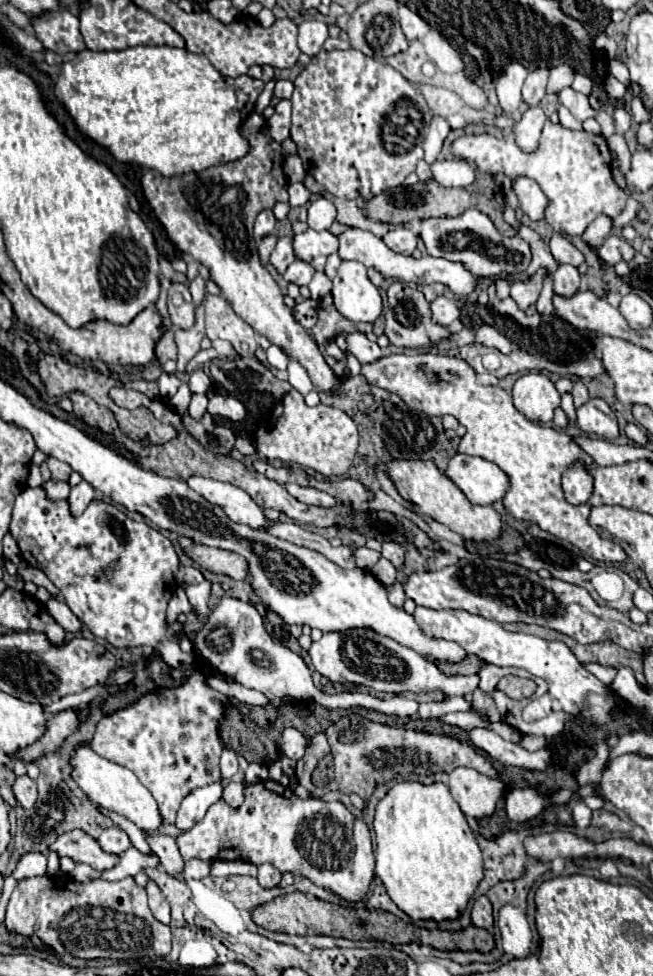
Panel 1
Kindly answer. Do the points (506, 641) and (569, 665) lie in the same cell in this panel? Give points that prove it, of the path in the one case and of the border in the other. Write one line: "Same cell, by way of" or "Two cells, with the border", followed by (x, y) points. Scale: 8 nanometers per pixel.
Same cell, by way of (551, 659)

